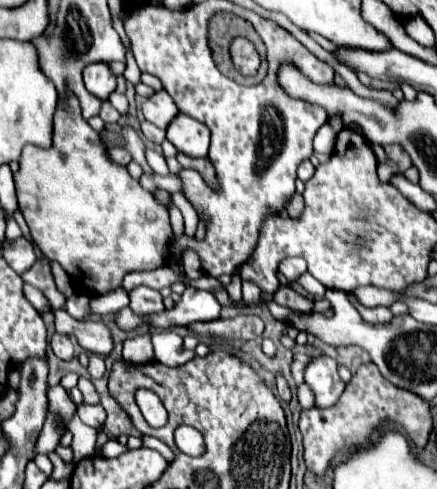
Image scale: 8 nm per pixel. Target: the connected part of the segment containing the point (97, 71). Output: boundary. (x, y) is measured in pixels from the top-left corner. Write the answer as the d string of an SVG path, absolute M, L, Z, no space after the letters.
M97 62L97 64L89 64L83 70L83 80L85 80L85 88L101 98L107 100L107 96L115 90L115 76L113 72L107 68L105 62Z

